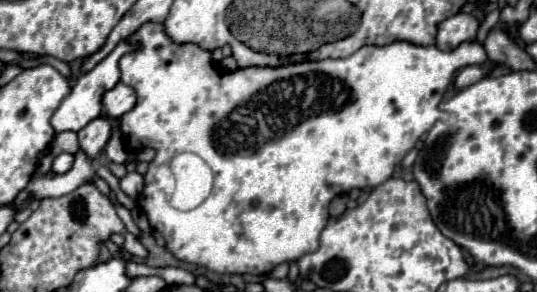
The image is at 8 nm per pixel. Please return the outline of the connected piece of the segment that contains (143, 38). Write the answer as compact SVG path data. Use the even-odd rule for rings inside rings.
M148 22L144 24L136 34L128 38L130 42L138 42L142 48L138 52L126 54L120 60L120 70L122 70L122 82L132 86L136 90L138 102L136 106L120 118L122 126L122 136L128 146L128 150L142 150L142 148L154 148L156 158L150 162L146 184L144 190L138 196L138 208L146 214L150 226L162 234L162 238L168 244L168 250L184 262L204 266L208 270L214 270L218 274L268 274L274 266L282 262L294 262L302 254L308 254L316 250L318 238L322 228L328 222L328 204L334 196L348 192L352 188L364 188L364 186L378 186L386 182L396 164L402 162L408 150L414 148L418 138L426 134L436 118L440 118L438 104L452 84L456 72L460 68L472 66L472 64L482 64L488 60L486 50L478 40L472 42L462 42L456 50L442 52L436 46L416 46L410 42L392 42L388 46L364 46L356 54L348 58L338 58L338 60L320 60L320 62L298 62L282 68L238 68L234 72L222 72L214 62L212 54L208 50L202 50L196 44L176 44L164 34L162 24Z

